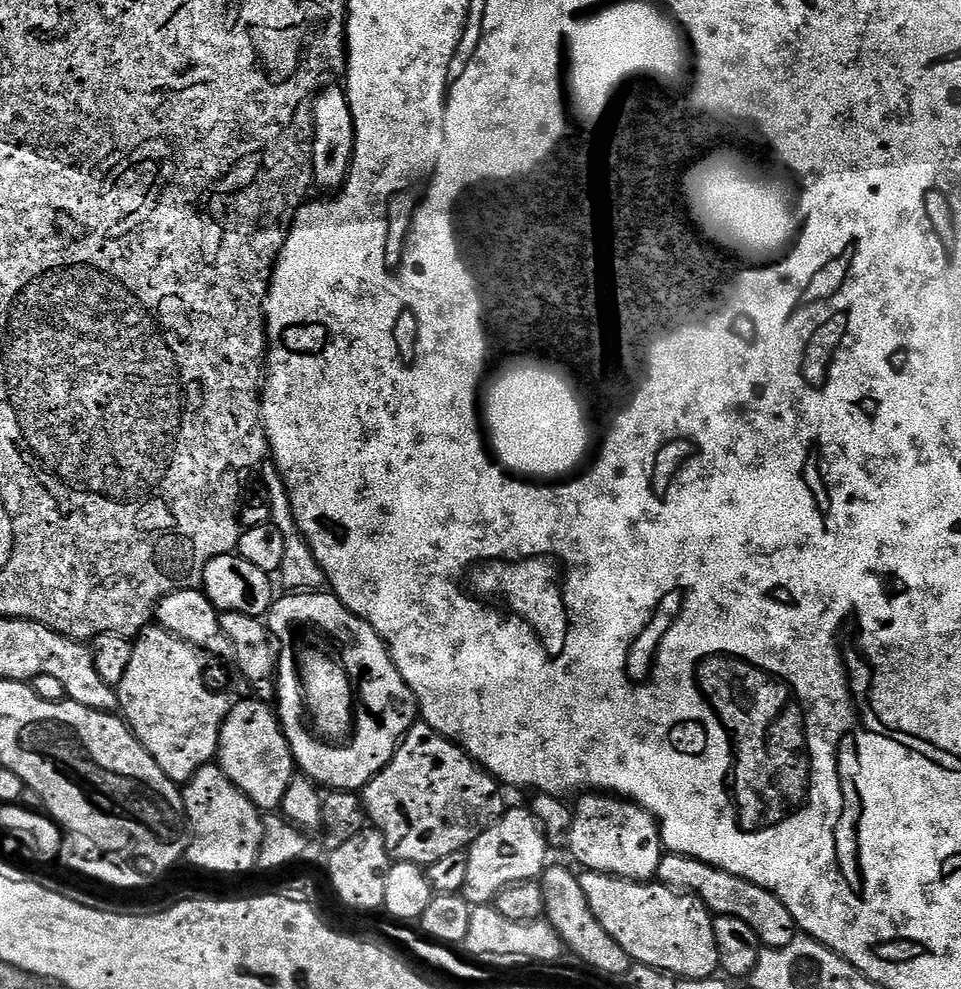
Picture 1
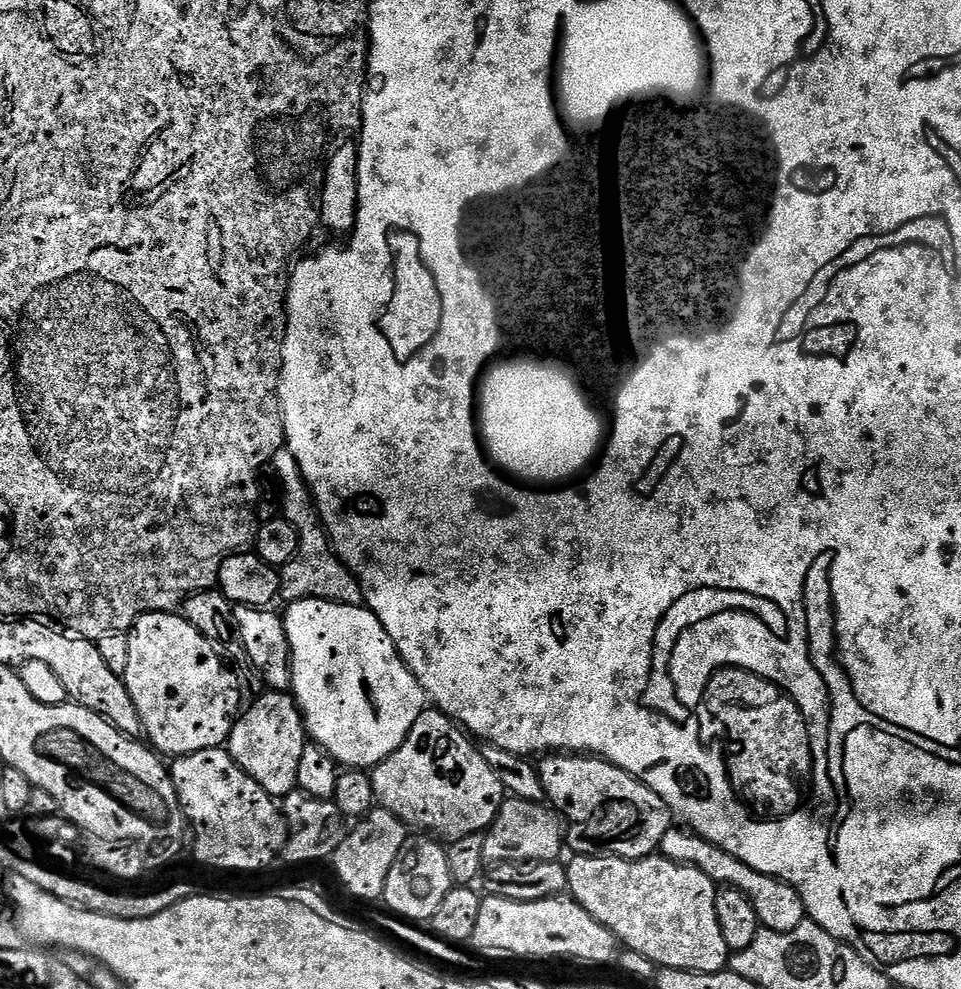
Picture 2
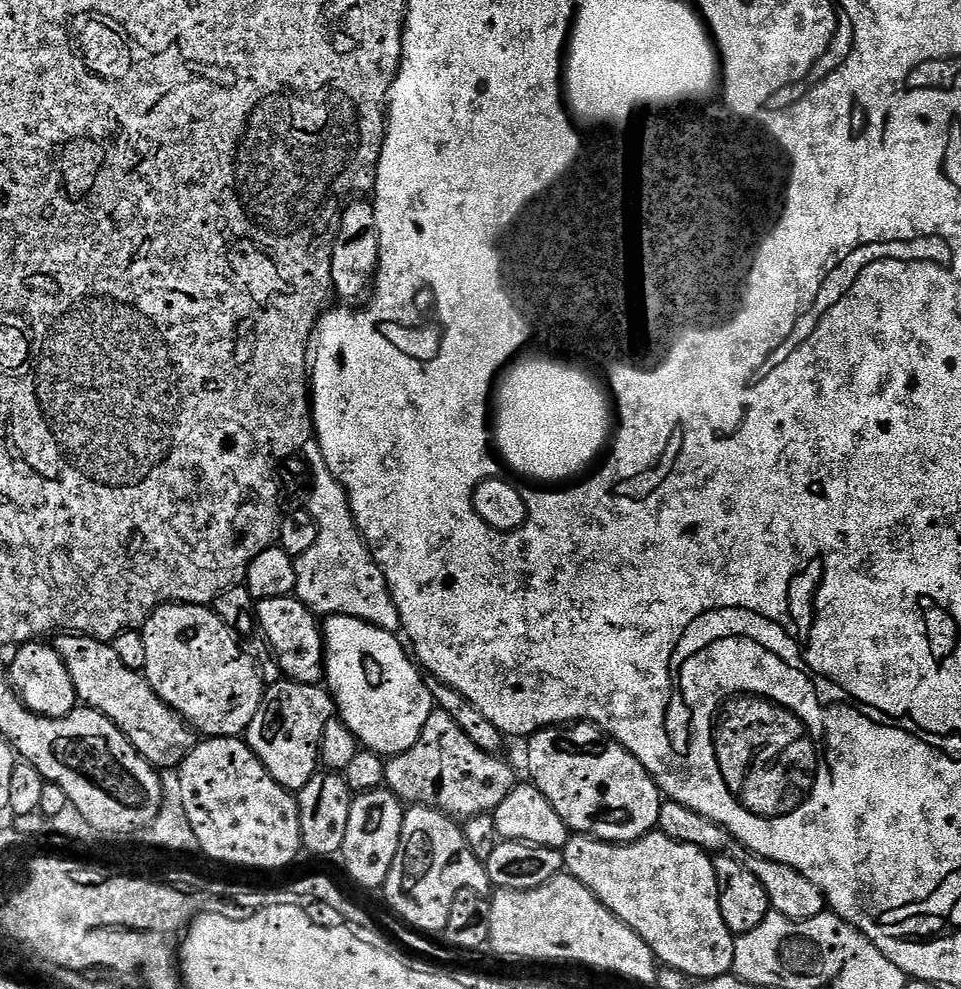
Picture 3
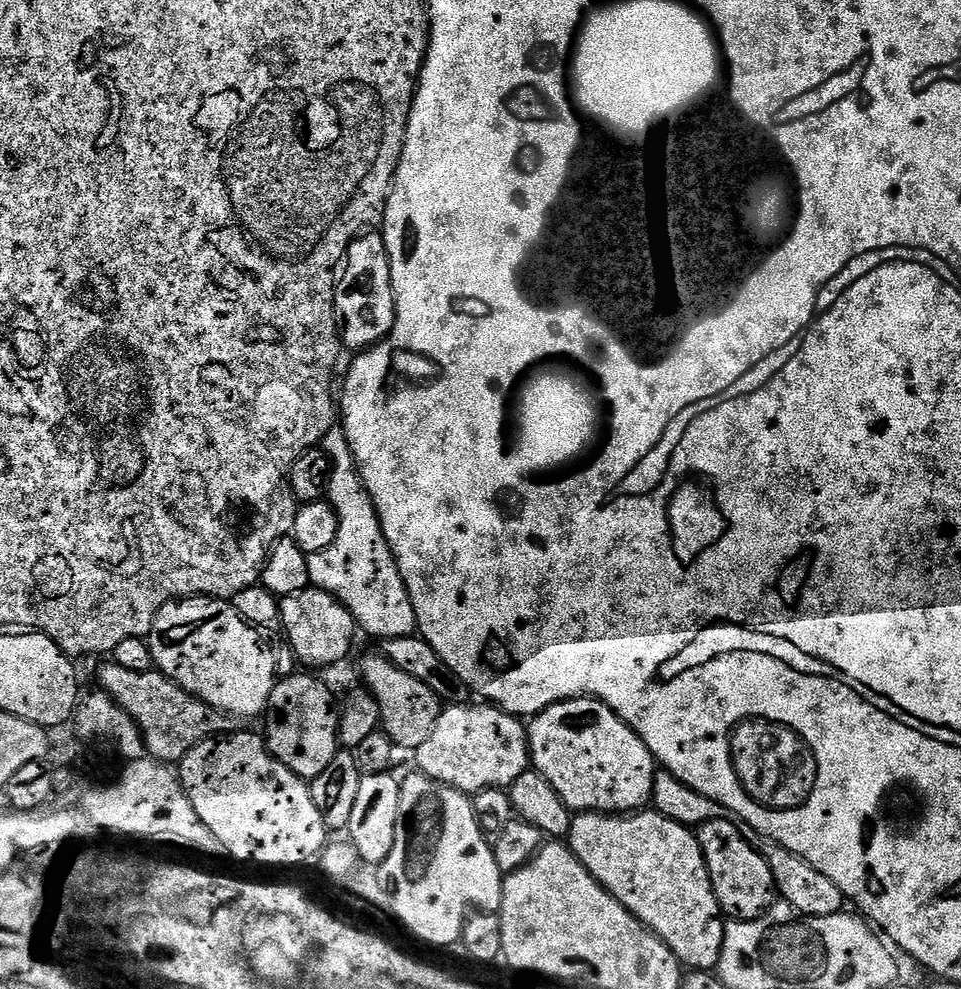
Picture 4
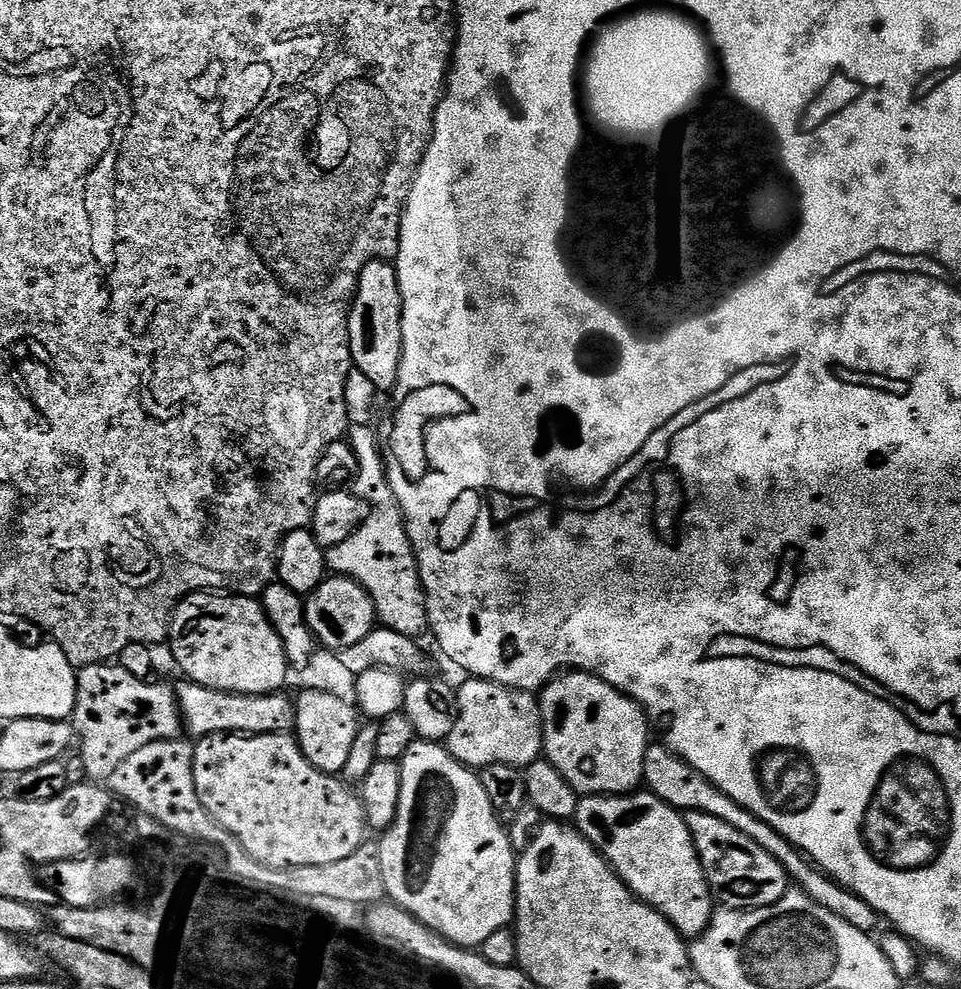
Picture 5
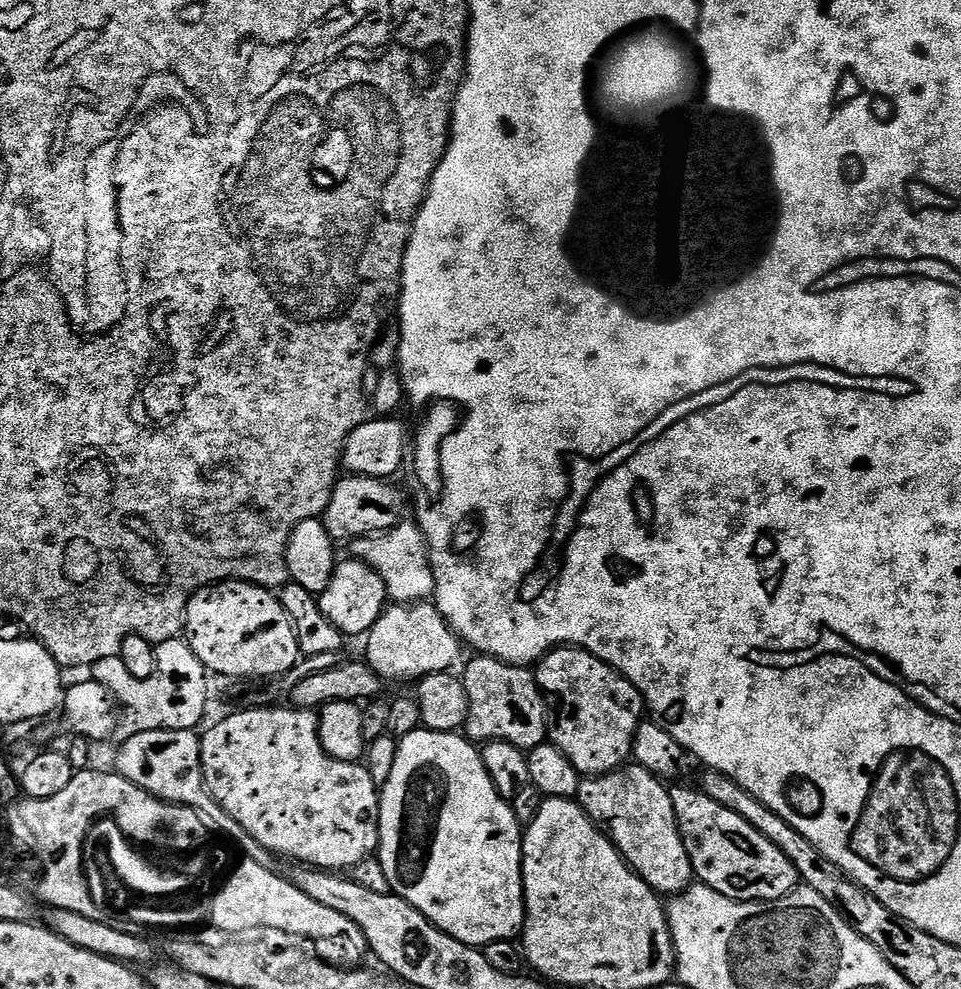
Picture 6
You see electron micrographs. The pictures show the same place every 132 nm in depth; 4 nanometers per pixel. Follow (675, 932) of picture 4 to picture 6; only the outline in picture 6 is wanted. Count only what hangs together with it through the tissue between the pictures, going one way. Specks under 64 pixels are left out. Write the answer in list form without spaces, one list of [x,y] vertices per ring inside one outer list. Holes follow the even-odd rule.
[[[632,762],[616,769],[615,772],[608,772],[605,776],[581,779],[578,803],[584,809],[584,813],[594,821],[596,827],[619,850],[624,861],[661,897],[671,898],[686,891],[693,883],[694,873],[678,830],[672,793],[667,787],[664,789],[664,784],[665,781],[661,777],[650,774],[639,764]]]

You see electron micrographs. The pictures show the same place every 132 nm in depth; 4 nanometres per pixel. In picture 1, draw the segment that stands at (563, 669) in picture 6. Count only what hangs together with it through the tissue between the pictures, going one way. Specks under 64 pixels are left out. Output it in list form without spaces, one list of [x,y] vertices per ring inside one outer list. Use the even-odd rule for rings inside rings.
[[[584,794],[577,800],[580,801],[574,804],[572,829],[568,831],[566,848],[567,851],[572,851],[573,858],[581,864],[579,867],[607,876],[621,876],[623,880],[651,881],[658,870],[660,859],[666,855],[656,817],[651,816],[640,804],[633,804],[630,800],[612,794]]]

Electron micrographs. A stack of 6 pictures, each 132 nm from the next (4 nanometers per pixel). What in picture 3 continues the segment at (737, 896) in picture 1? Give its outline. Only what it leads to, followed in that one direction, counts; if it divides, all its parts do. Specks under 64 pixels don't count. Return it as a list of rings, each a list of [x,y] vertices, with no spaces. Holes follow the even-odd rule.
[[[665,799],[661,803],[658,828],[659,831],[665,832],[670,838],[674,838],[678,842],[686,842],[690,846],[698,846],[709,854],[729,856],[734,858],[734,862],[740,862],[742,866],[746,866],[746,870],[750,870],[750,874],[754,874],[754,878],[758,878],[758,882],[762,882],[762,886],[768,895],[771,911],[782,914],[791,920],[809,920],[826,910],[822,890],[818,890],[818,886],[814,886],[814,882],[810,882],[810,878],[798,874],[798,870],[794,870],[782,862],[767,860],[749,852],[722,826],[718,826],[710,818],[706,818],[678,802]]]

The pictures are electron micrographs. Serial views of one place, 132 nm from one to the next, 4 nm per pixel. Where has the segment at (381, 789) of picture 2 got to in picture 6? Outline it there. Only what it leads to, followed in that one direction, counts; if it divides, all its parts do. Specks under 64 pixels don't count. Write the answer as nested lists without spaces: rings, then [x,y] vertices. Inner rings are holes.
[[[476,654],[471,658],[462,671],[468,699],[468,739],[473,742],[505,740],[525,750],[545,743],[550,732],[550,716],[544,713],[546,697],[535,675],[527,667],[507,664],[493,656]]]

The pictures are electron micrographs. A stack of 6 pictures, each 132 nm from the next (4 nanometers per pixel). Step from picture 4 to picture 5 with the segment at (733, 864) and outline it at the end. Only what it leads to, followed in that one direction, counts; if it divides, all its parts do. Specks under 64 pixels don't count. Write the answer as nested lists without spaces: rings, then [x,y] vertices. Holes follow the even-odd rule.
[[[690,812],[686,816],[688,829],[698,850],[700,865],[713,897],[725,908],[751,910],[778,902],[790,891],[790,877],[773,856],[766,854],[758,842],[746,838],[742,830],[730,826],[714,814]]]

